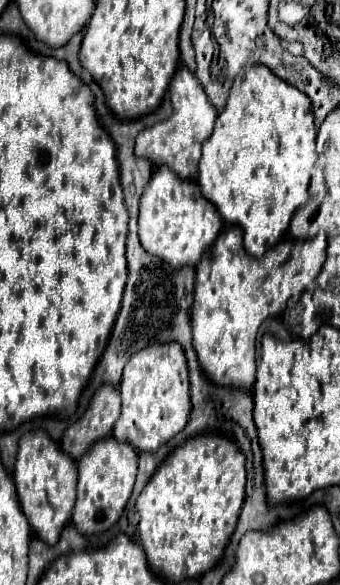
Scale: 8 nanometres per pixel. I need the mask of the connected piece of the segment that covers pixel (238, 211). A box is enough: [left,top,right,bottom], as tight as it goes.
[197,66,317,258]

